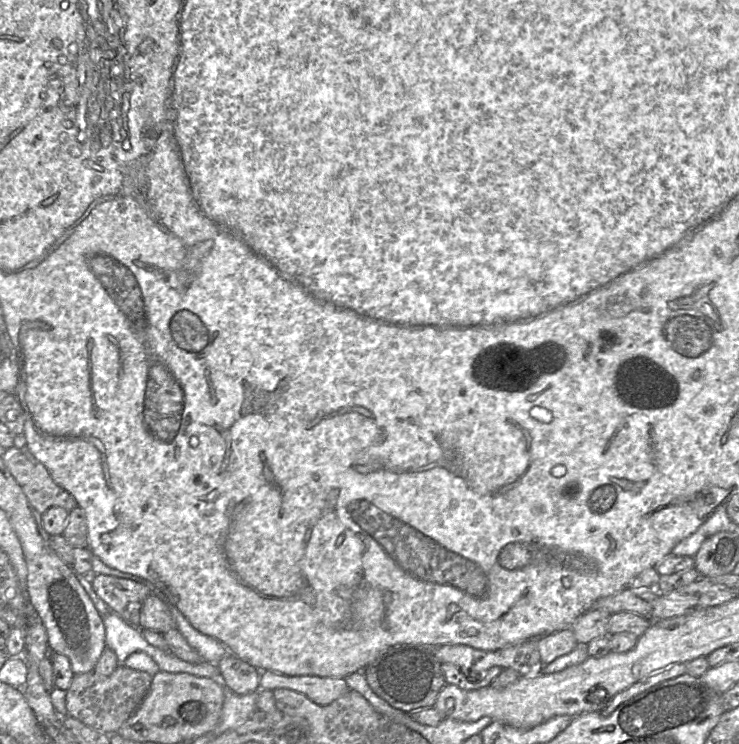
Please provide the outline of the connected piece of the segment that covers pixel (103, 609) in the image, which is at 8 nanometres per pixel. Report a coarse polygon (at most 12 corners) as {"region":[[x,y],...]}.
{"region":[[87,593],[105,627],[106,646],[119,665],[134,652],[156,650],[140,627],[124,621],[95,593]]}

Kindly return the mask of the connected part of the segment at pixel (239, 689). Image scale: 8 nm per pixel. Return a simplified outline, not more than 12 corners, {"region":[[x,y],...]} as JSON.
{"region":[[228,652],[217,664],[221,682],[238,695],[260,689],[260,673]]}

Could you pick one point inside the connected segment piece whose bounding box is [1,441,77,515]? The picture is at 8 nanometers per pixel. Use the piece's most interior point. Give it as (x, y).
(43, 493)

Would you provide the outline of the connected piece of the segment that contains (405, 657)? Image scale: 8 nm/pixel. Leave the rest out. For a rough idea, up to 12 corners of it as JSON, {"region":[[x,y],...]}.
{"region":[[396,644],[363,671],[372,691],[411,714],[447,684],[434,647]]}

